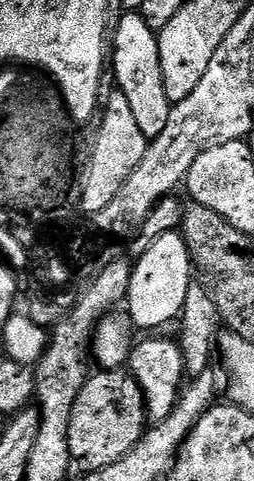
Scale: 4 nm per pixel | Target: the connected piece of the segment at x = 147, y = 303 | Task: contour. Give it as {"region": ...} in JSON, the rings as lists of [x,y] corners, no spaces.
{"region":[[[170,231],[157,237],[148,252],[144,254],[133,265],[134,273],[130,279],[130,294],[128,297],[128,311],[135,325],[139,329],[154,328],[150,330],[158,330],[161,324],[166,324],[169,320],[177,321],[182,314],[184,306],[184,298],[188,294],[188,286],[192,282],[192,261],[190,259],[190,251],[186,245],[186,239],[182,236],[181,231]]]}

